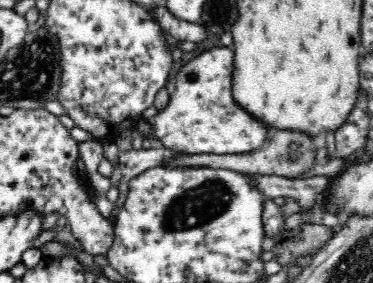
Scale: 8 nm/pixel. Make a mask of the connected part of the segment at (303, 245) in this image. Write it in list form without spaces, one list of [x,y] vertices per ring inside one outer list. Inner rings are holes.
[[[299,224],[276,239],[277,243],[271,250],[273,260],[284,266],[305,254],[313,257],[325,249],[327,241],[333,237],[334,233],[331,227],[325,225]]]

